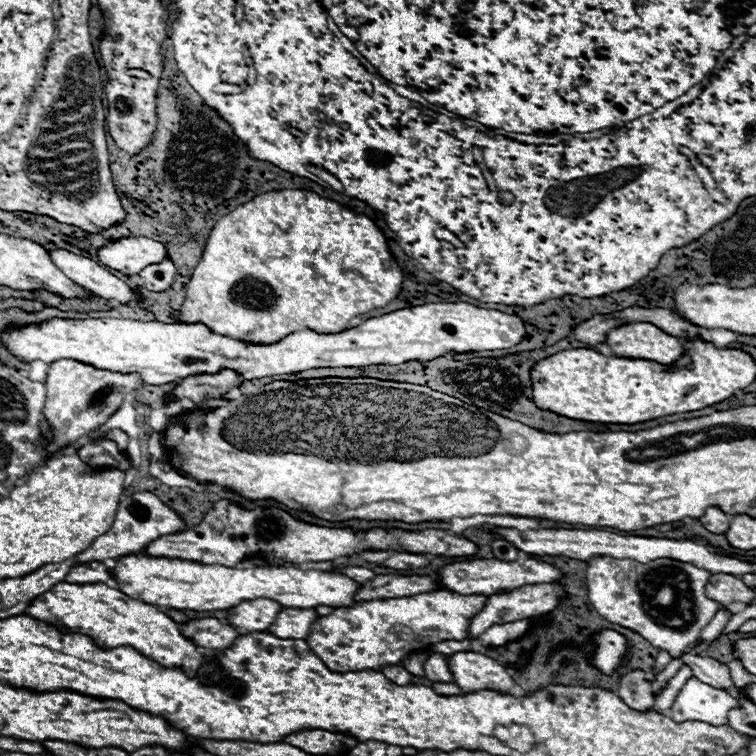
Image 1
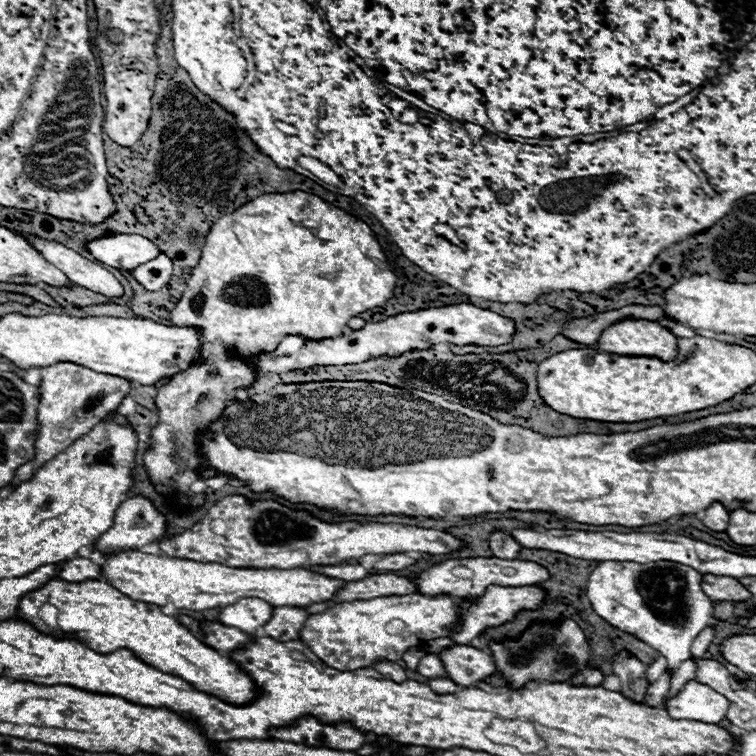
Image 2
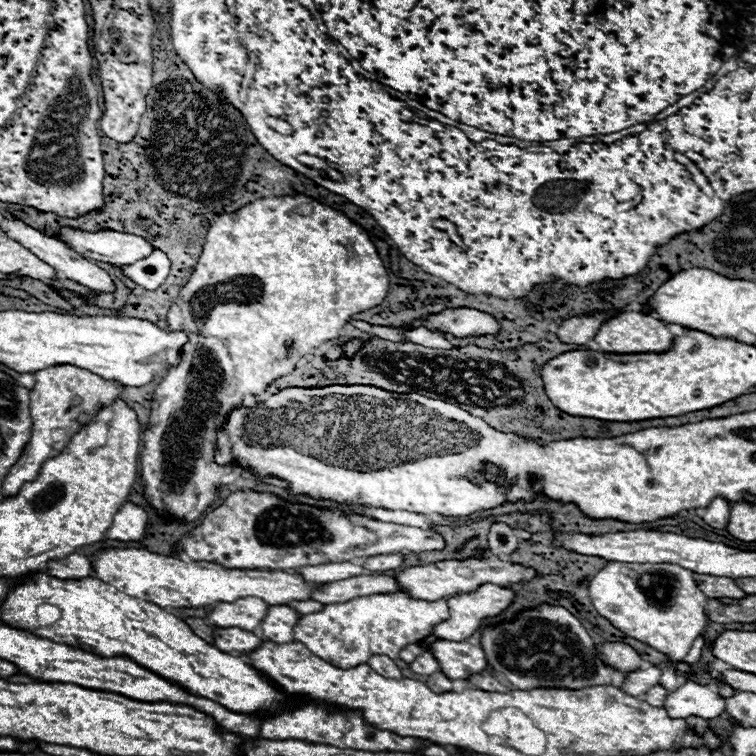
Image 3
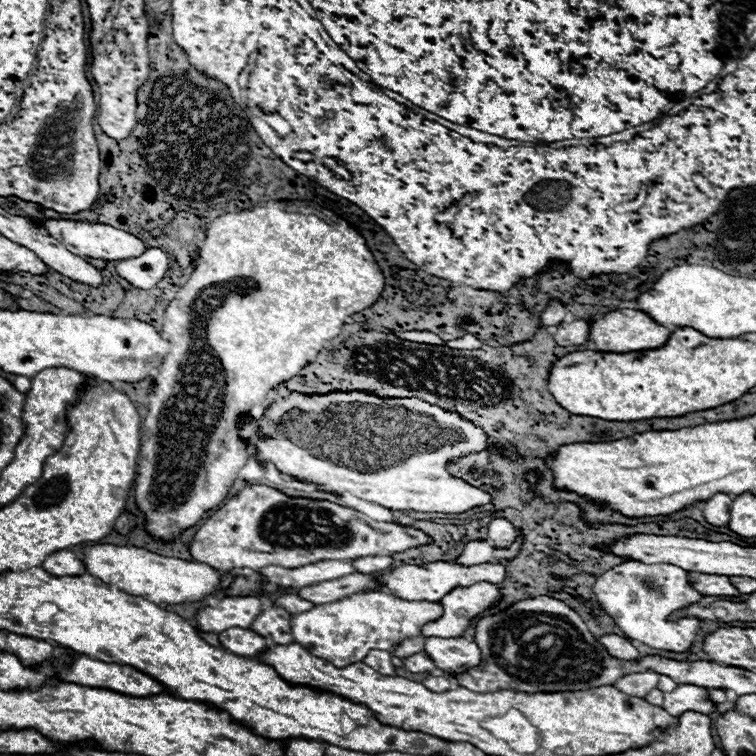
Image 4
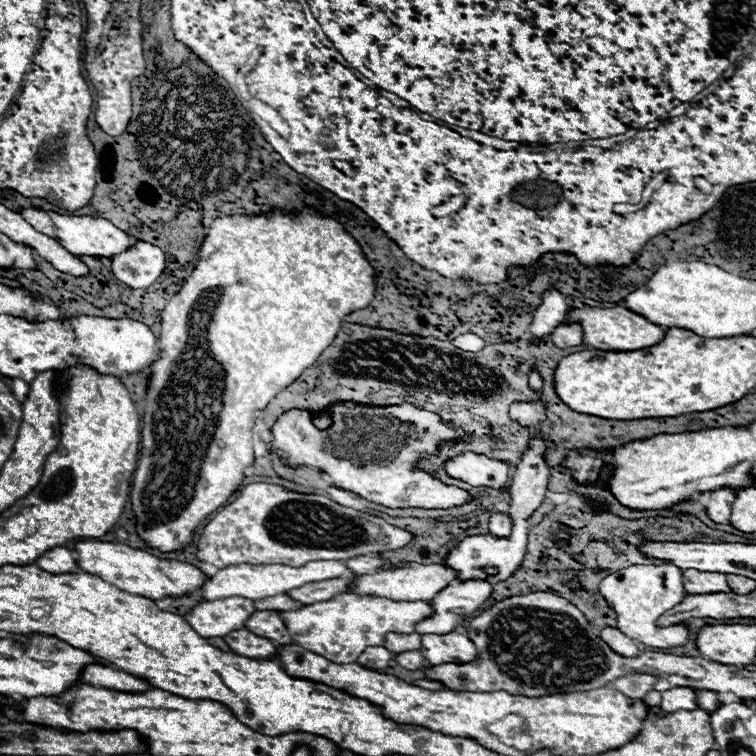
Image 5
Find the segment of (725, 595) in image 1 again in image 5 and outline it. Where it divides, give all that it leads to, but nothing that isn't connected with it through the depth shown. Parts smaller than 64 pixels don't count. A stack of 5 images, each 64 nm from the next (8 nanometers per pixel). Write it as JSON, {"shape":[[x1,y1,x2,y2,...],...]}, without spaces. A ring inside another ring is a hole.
{"shape":[[682,570,682,584,690,594,710,594,710,592,730,592,724,574]]}

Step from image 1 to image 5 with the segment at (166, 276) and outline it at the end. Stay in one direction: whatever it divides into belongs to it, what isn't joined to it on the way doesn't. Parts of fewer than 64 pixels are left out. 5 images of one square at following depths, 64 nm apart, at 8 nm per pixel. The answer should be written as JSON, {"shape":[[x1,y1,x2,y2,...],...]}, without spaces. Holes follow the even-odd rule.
{"shape":[[136,240,134,246,112,256,110,260,112,260,110,268,112,274,130,288,152,286,162,274,166,264,164,252,158,246,142,240]]}

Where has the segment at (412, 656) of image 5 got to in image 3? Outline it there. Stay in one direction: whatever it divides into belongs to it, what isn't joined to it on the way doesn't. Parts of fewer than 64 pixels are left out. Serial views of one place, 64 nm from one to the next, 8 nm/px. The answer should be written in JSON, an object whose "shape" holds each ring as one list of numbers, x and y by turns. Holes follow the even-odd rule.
{"shape":[[422,652,414,662,410,662,408,668,412,672,416,672,416,674,426,674,426,676,430,676,430,674,440,670,440,666,436,664,436,658,430,652]]}

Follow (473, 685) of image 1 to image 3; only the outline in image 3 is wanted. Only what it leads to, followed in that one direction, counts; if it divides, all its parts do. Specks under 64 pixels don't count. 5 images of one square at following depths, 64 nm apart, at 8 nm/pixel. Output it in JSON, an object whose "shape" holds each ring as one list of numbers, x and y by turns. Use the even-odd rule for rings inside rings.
{"shape":[[436,640,430,644,430,652,436,656,440,670,452,680,466,680,470,674,482,672,486,668,486,656,482,648,470,642]]}

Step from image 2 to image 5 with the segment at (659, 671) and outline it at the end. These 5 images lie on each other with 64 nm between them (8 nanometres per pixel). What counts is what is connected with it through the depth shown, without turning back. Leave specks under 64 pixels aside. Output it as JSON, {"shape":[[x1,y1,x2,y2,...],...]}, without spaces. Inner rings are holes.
{"shape":[[630,674,618,678,610,686,616,688,618,692,622,692,626,698,642,700,646,696,646,692,650,692,654,688,654,682,656,682,656,677,650,674]]}

